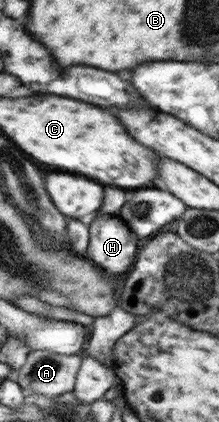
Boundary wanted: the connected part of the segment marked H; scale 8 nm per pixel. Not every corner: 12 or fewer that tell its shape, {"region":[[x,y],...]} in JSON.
{"region":[[116,217],[87,225],[85,255],[106,273],[130,269],[136,235]]}

